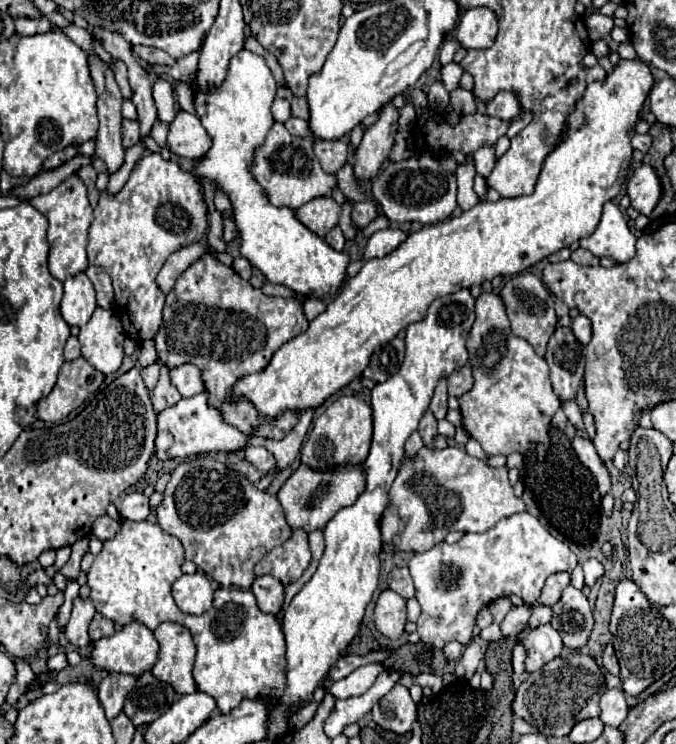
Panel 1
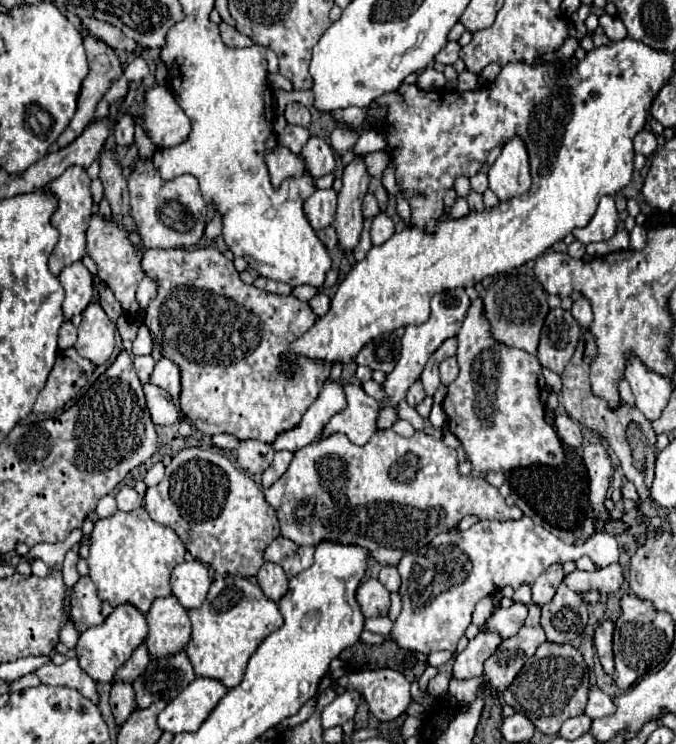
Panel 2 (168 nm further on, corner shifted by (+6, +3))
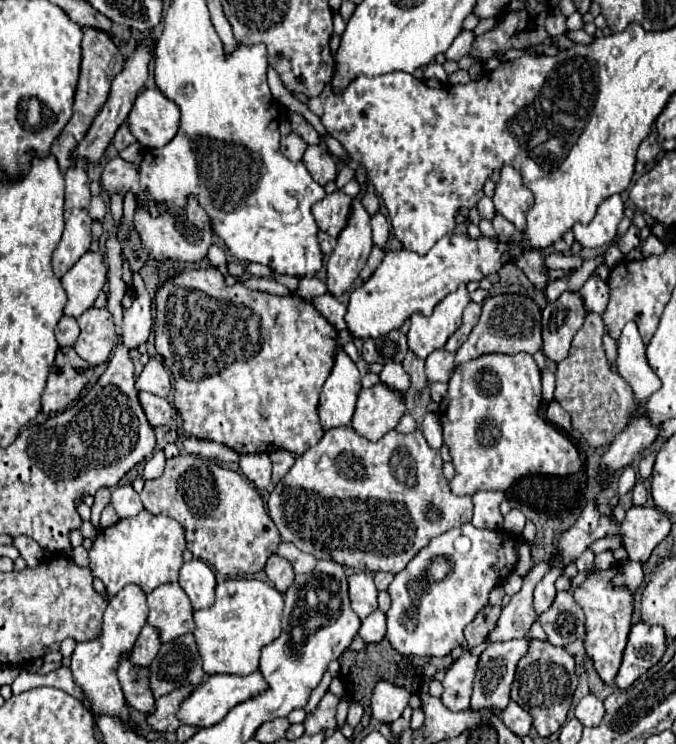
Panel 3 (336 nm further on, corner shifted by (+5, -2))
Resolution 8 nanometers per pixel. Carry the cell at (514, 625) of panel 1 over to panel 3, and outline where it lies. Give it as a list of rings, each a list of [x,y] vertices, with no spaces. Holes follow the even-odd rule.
[[[464,652],[448,670],[446,678],[442,680],[444,692],[442,692],[442,704],[452,710],[468,710],[470,708],[470,694],[472,694],[472,680],[476,672],[478,656],[472,656],[470,652]]]

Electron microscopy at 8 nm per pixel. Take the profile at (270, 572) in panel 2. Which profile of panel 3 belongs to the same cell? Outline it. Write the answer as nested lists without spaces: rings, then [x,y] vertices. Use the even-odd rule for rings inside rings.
[[[272,554],[266,562],[266,574],[270,578],[270,582],[276,586],[278,592],[286,592],[288,586],[294,582],[294,570],[292,570],[292,564],[278,556],[278,554]]]

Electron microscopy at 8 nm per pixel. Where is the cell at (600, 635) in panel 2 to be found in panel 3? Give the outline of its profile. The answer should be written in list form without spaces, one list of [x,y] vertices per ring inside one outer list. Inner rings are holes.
[[[620,564],[608,570],[596,570],[586,576],[586,580],[576,588],[574,600],[580,604],[586,616],[586,638],[584,648],[586,654],[592,658],[594,668],[604,684],[614,684],[614,676],[618,674],[622,654],[628,642],[628,632],[632,626],[632,612],[634,612],[634,596],[632,590],[624,586],[614,586],[612,578],[620,572]]]

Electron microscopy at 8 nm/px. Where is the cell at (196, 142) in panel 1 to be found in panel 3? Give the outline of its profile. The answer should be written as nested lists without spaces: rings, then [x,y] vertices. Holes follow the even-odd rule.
[[[158,88],[144,90],[134,100],[128,116],[128,128],[134,138],[146,148],[166,146],[178,132],[180,110]]]

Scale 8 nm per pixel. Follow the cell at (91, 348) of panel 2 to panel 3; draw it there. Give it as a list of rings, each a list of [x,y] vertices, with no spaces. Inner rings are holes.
[[[88,308],[80,318],[80,336],[74,342],[74,350],[92,366],[108,360],[110,350],[116,344],[114,318],[108,308]]]

